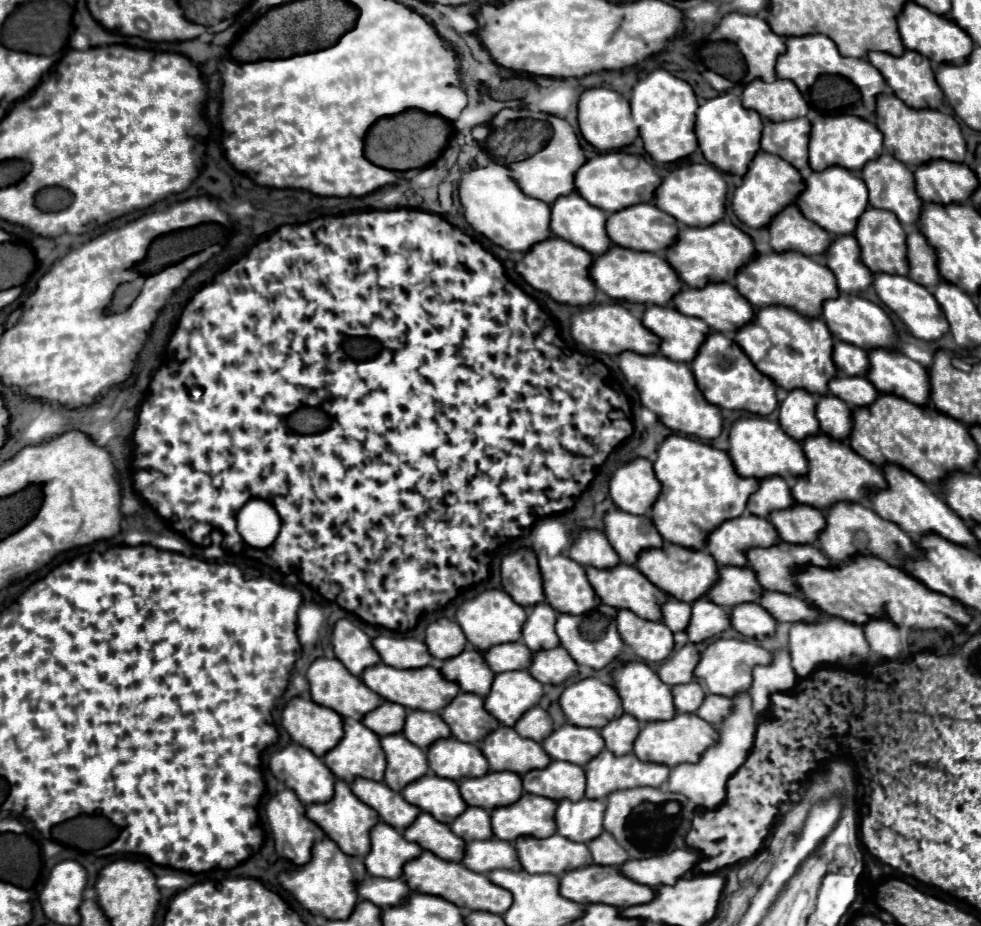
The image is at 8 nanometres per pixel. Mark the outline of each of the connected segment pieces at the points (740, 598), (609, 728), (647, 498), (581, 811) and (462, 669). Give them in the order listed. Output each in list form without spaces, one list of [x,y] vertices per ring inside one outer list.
[[[722,566],[718,568],[716,584],[706,592],[706,598],[718,606],[754,602],[760,598],[760,584],[756,584],[756,576],[746,566]]]
[[[622,714],[604,726],[600,730],[600,736],[612,754],[624,756],[632,752],[632,740],[636,740],[636,732],[640,732],[640,722],[630,714]]]
[[[634,458],[614,470],[610,478],[610,496],[614,504],[632,514],[646,514],[652,508],[652,500],[660,494],[660,482],[652,472],[652,462],[646,458]]]
[[[560,800],[556,808],[556,832],[574,842],[590,842],[602,832],[604,808],[602,800]]]
[[[468,648],[462,654],[444,660],[440,672],[446,680],[456,682],[462,692],[472,692],[478,696],[486,696],[494,680],[492,670],[484,664],[480,652],[474,648]]]

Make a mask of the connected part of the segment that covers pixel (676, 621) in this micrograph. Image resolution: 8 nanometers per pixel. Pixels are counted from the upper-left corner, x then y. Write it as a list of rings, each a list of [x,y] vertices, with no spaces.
[[[670,598],[668,602],[662,604],[662,622],[672,630],[684,630],[688,626],[688,612],[692,610],[690,604],[680,602],[676,598]]]

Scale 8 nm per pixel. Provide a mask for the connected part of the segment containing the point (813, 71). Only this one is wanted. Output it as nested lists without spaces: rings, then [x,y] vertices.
[[[824,34],[786,38],[786,52],[778,56],[776,76],[792,80],[814,110],[826,114],[854,114],[860,118],[874,116],[876,96],[886,88],[884,78],[866,58],[840,56],[836,44]]]

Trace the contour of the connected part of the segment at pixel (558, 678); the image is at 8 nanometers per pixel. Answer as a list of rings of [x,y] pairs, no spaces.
[[[558,646],[552,650],[534,652],[528,672],[542,684],[562,684],[568,676],[578,672],[578,666],[568,652]]]

